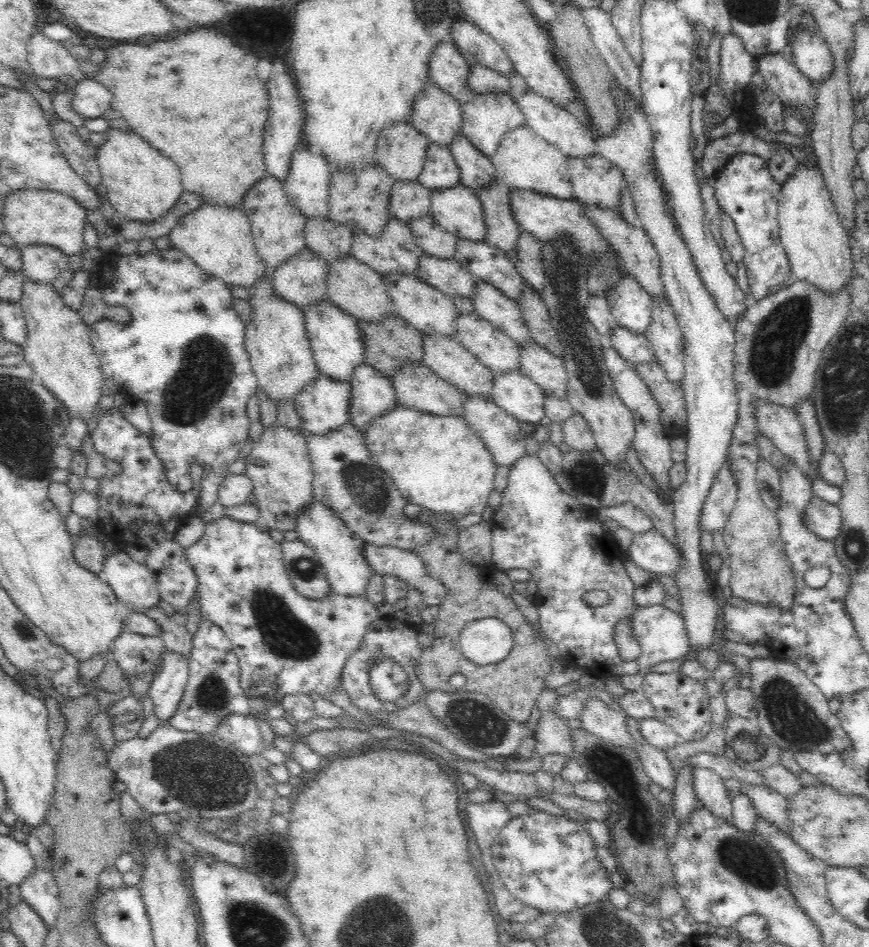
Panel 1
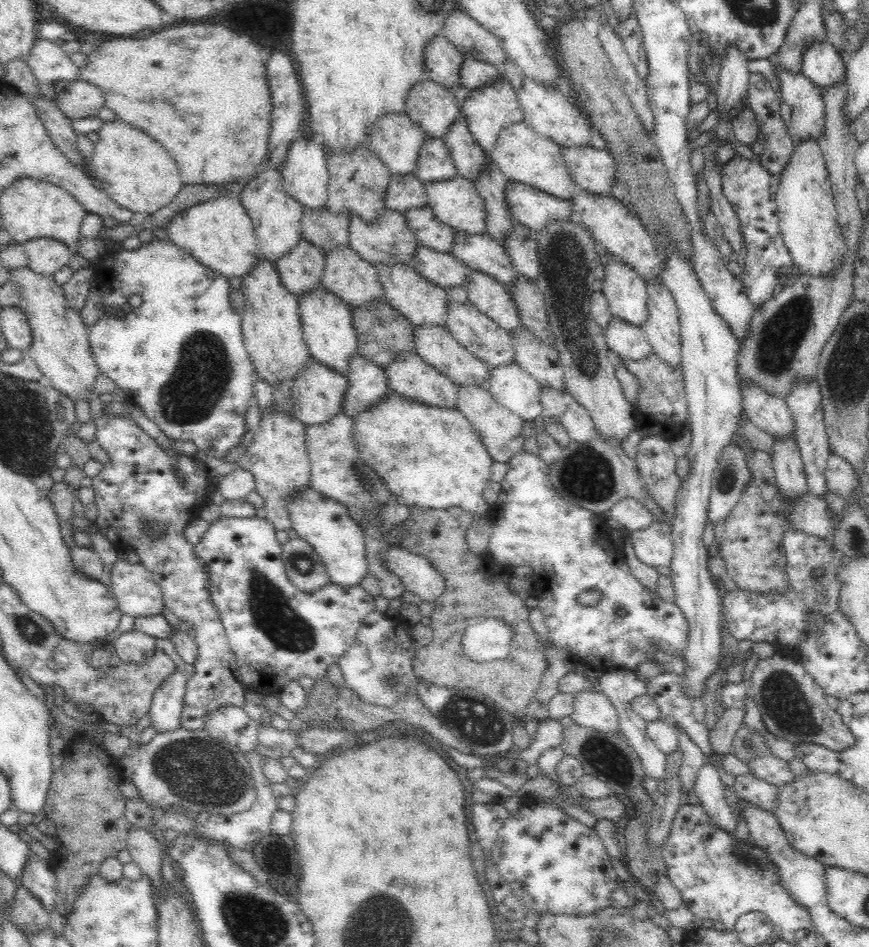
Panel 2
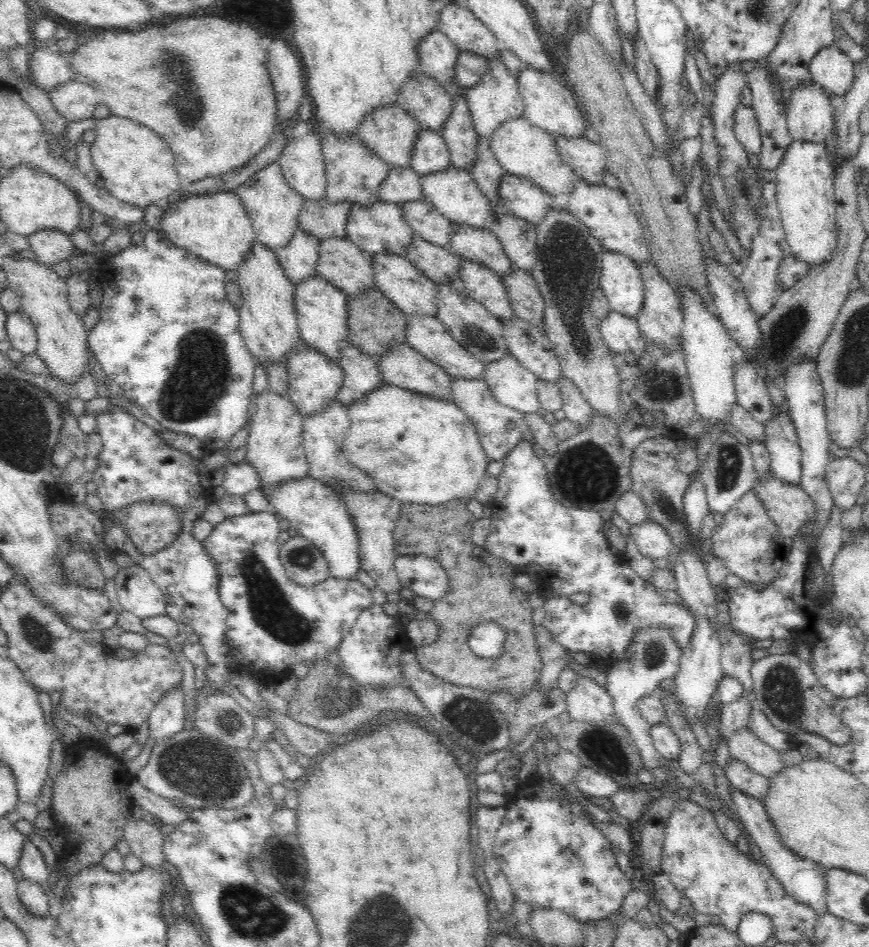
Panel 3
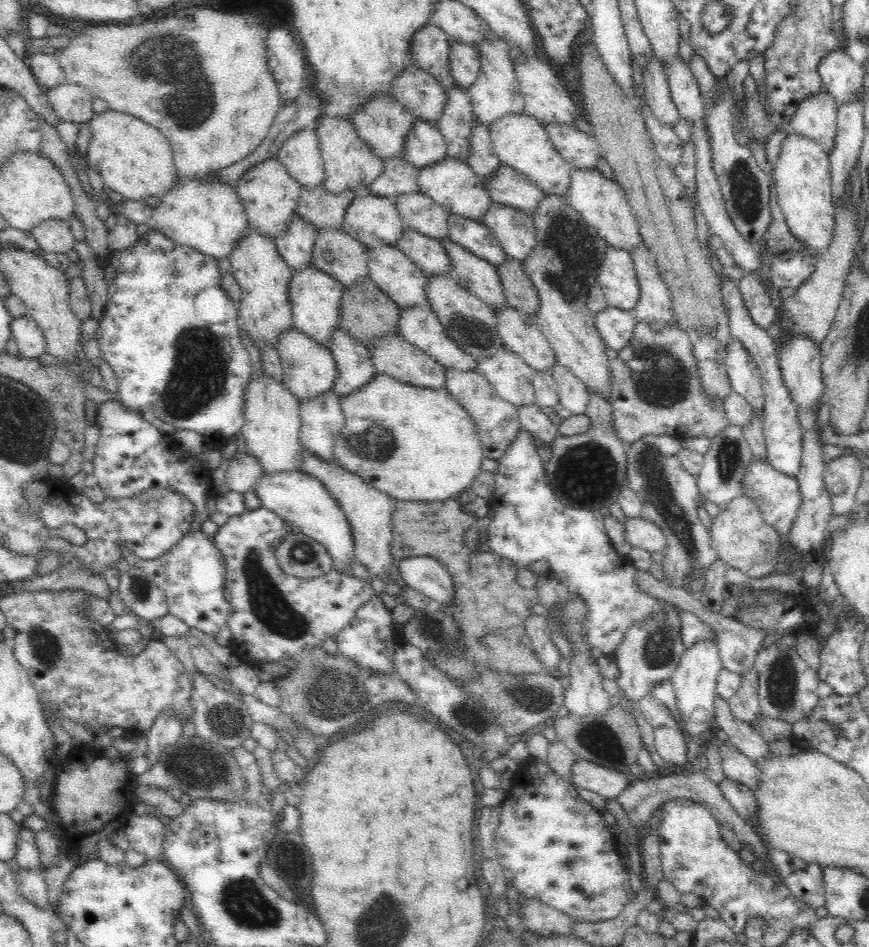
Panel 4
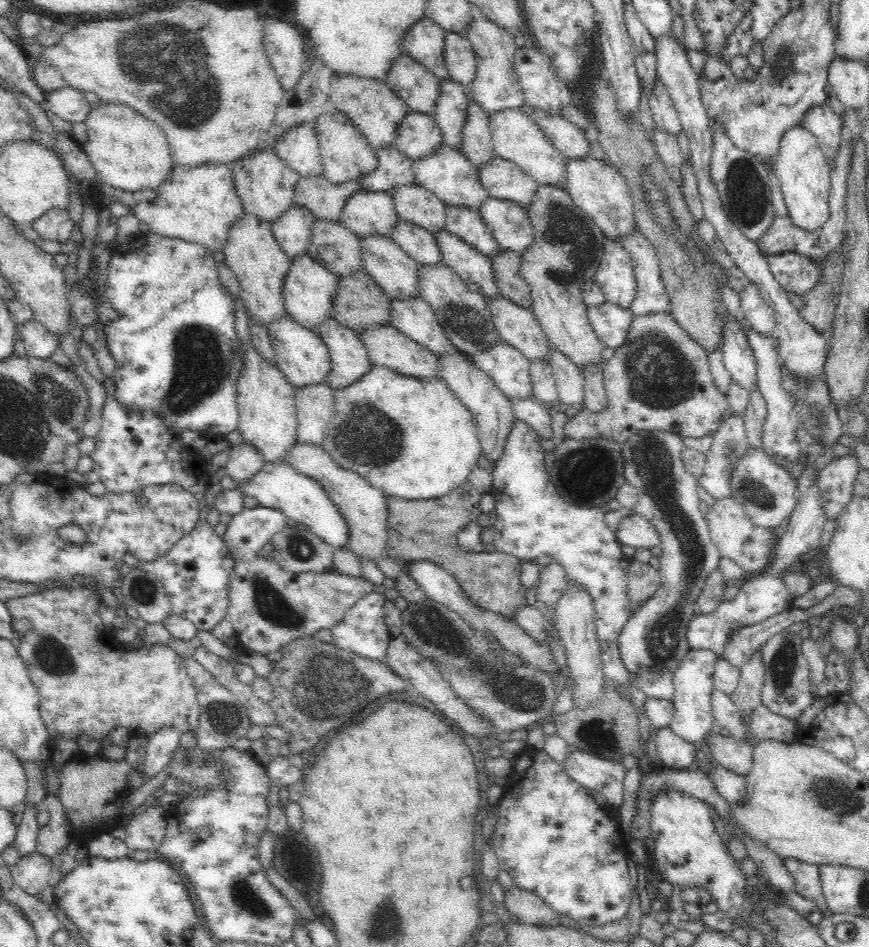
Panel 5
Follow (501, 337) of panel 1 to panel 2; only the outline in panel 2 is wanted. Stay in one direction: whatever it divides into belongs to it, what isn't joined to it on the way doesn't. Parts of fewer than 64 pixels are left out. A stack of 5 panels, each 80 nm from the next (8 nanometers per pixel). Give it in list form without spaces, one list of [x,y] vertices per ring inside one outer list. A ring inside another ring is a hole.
[[[453,301],[449,303],[446,329],[470,354],[486,363],[491,369],[514,363],[515,350],[512,337],[508,332],[479,312],[478,308],[471,303],[457,304]]]

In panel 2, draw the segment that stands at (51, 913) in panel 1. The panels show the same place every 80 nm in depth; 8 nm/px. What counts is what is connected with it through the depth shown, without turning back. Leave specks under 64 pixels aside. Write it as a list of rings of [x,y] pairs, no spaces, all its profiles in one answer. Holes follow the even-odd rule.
[[[30,856],[19,878],[22,887],[38,898],[44,905],[46,913],[51,915],[55,908],[58,889],[57,878],[55,872],[50,869],[50,865],[36,856]]]

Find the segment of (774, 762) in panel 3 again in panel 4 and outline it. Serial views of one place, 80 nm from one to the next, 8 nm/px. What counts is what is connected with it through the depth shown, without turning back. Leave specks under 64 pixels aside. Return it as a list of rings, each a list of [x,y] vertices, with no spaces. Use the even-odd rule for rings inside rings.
[[[718,694],[715,696],[715,709],[714,729],[724,730],[729,736],[730,743],[754,761],[758,768],[762,759],[774,755],[768,746],[768,739],[758,734],[752,728],[752,723],[736,721],[727,701]]]

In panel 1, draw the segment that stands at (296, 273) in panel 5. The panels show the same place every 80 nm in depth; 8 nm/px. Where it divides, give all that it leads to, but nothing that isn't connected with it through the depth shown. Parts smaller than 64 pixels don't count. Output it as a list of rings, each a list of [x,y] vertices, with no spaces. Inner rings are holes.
[[[324,299],[308,306],[304,310],[305,327],[320,375],[334,381],[350,382],[352,373],[357,366],[365,363],[365,344],[363,335],[359,332],[356,319],[350,314],[340,311],[332,301]]]

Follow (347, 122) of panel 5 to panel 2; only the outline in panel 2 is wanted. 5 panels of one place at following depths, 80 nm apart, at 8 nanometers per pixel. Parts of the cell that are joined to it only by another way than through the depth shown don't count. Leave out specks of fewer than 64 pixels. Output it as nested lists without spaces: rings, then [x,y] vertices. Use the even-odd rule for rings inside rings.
[[[362,145],[355,148],[355,151],[347,153],[332,153],[328,150],[325,152],[328,162],[328,173],[329,173],[329,187],[327,190],[328,200],[327,208],[332,214],[337,215],[338,213],[346,211],[348,218],[352,215],[360,217],[364,223],[373,225],[377,223],[379,216],[383,213],[385,208],[385,194],[391,178],[391,173],[388,168],[379,160],[379,158],[371,151],[368,146]]]

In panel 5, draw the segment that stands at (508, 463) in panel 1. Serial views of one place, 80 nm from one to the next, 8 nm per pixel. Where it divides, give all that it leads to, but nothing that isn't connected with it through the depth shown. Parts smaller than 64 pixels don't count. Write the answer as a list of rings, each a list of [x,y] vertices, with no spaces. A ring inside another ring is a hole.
[[[450,353],[438,357],[439,377],[448,385],[448,389],[458,397],[458,400],[472,413],[480,437],[481,452],[494,463],[502,456],[511,428],[517,421],[511,400],[502,395],[494,381],[484,371],[474,366],[471,359],[466,359],[462,353]]]

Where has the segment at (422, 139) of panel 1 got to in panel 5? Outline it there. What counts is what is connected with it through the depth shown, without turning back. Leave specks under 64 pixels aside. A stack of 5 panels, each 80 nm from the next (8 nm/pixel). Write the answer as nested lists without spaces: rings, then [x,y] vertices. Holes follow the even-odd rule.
[[[331,77],[329,106],[346,113],[364,137],[373,152],[395,146],[395,136],[403,118],[410,113],[409,107],[387,86],[384,81],[364,77]]]

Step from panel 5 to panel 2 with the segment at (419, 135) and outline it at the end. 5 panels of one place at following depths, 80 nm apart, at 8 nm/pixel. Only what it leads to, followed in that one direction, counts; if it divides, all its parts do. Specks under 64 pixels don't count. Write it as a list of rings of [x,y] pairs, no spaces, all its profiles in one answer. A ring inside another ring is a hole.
[[[426,137],[414,175],[424,184],[452,180],[458,176],[444,139]]]

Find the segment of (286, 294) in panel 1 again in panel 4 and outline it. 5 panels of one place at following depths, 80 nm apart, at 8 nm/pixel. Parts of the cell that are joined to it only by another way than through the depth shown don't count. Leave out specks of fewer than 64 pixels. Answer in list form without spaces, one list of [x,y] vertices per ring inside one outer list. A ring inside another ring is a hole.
[[[294,215],[288,223],[287,231],[276,238],[276,250],[284,259],[284,263],[290,267],[292,274],[312,265],[312,251],[316,235],[316,229],[312,228],[312,224]]]

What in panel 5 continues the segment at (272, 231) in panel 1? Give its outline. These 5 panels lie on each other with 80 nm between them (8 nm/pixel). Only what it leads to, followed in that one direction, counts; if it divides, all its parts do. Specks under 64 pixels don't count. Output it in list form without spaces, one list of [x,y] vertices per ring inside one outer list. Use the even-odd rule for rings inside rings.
[[[253,151],[239,158],[232,166],[234,188],[240,197],[243,212],[272,226],[294,206],[294,191],[301,177],[276,155],[275,151]]]

